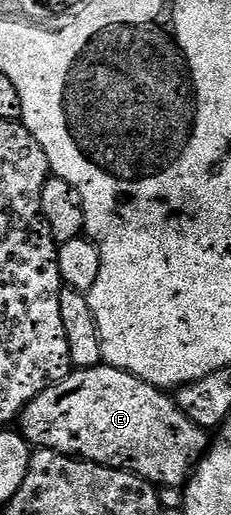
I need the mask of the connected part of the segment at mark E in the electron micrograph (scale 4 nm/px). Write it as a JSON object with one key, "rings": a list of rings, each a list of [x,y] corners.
{"rings":[[[100,364],[88,370],[72,369],[71,374],[65,376],[65,380],[45,388],[45,392],[41,392],[33,400],[29,400],[27,407],[21,411],[17,419],[17,430],[32,447],[52,450],[58,454],[68,454],[70,458],[82,458],[84,462],[96,462],[99,466],[108,466],[114,470],[128,470],[131,474],[136,474],[147,482],[152,482],[157,488],[164,488],[163,486],[186,487],[193,473],[193,463],[203,457],[209,446],[208,431],[193,425],[189,416],[185,416],[185,412],[181,412],[181,408],[175,403],[175,399],[170,393],[164,392],[160,387],[149,384],[129,372],[118,370],[106,364]]]}

